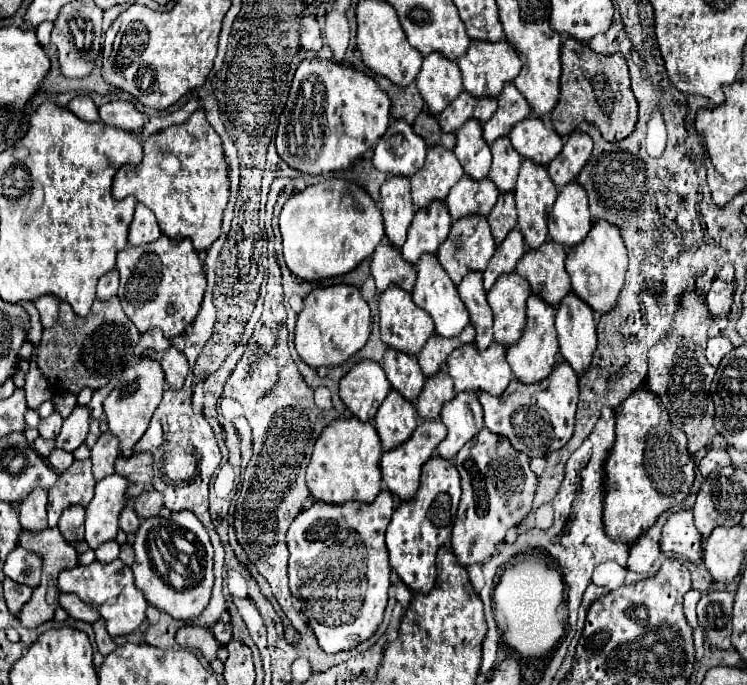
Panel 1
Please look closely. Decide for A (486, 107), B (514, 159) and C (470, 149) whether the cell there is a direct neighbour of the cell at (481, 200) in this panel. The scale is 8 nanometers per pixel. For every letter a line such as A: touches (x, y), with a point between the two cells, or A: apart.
A: apart
B: touches (494, 184)
C: touches (475, 179)

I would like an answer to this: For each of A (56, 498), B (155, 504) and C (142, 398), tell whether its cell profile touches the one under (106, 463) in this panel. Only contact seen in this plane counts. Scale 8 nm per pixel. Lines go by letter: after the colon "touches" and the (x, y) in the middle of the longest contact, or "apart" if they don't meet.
A: touches (91, 469)
B: apart
C: touches (116, 439)

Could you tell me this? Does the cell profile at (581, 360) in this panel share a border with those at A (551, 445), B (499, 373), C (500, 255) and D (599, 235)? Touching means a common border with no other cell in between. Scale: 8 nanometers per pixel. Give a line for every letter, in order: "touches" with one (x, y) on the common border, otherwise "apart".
A: touches (570, 366)
B: apart
C: apart
D: touches (582, 300)

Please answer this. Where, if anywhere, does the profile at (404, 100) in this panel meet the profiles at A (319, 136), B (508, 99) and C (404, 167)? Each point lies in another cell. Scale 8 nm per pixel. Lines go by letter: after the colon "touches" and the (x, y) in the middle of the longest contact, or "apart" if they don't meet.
A: touches (390, 104)
B: apart
C: touches (402, 120)

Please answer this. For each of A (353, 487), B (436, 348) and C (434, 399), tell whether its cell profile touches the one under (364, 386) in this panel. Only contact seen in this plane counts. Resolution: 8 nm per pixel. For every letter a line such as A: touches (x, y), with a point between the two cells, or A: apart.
A: touches (362, 420)
B: apart
C: apart

